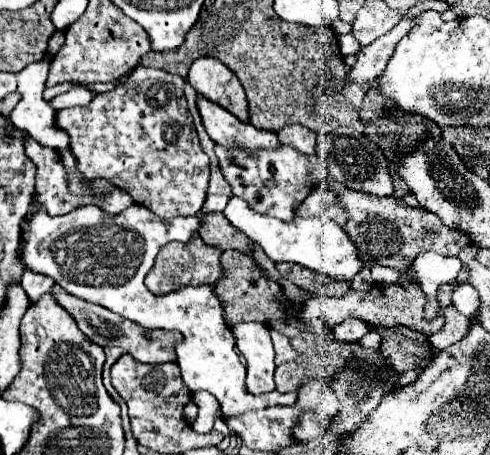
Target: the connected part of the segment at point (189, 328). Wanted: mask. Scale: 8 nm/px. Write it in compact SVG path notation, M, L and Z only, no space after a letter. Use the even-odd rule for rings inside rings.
M35 200L35 202L31 202L29 220L25 220L21 224L19 254L21 254L21 262L27 270L43 272L45 276L51 276L71 296L105 306L111 312L121 314L123 318L129 318L149 330L161 328L161 330L181 332L183 342L175 346L175 352L177 352L177 364L181 368L183 382L187 384L187 388L191 392L199 392L199 390L211 392L219 400L221 412L225 418L235 416L235 414L243 414L247 410L257 410L263 406L267 408L267 406L275 406L275 404L293 404L295 392L289 392L289 394L269 392L263 396L253 396L253 394L245 392L245 366L241 364L241 360L235 354L235 336L231 334L231 326L227 326L227 322L223 318L223 304L221 304L219 296L215 294L215 286L211 286L211 284L179 286L177 290L173 290L169 294L157 296L143 284L147 272L151 270L151 264L155 262L159 248L169 244L171 240L191 242L191 238L195 234L199 234L199 228L201 228L199 216L173 218L173 220L163 222L163 218L155 218L155 214L151 214L151 210L137 206L137 204L129 206L127 210L123 210L121 214L115 214L115 216L103 214L103 210L99 210L97 206L79 206L69 214L53 218Z

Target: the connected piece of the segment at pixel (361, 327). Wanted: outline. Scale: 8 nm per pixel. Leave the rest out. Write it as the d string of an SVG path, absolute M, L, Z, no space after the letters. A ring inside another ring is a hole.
M347 318L339 326L331 330L333 340L337 342L357 342L361 336L365 336L371 330L371 326L359 318Z

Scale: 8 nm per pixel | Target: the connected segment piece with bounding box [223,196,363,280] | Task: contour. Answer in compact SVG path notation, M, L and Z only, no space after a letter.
M237 196L229 200L223 214L233 228L241 230L251 242L261 246L263 252L273 262L293 262L299 266L309 266L311 270L317 270L337 280L353 280L353 276L363 268L363 262L357 256L355 244L347 238L343 228L333 220L327 220L327 226L322 226L322 216L321 220L317 216L315 218L295 216L291 222L281 222L277 218L257 214L255 210L249 208L247 202L243 202Z

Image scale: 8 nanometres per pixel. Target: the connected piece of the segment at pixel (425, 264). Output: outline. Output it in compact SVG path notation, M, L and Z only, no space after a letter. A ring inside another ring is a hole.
M423 252L415 258L409 274L417 282L417 286L427 294L427 304L425 304L427 320L433 320L439 316L437 288L441 284L455 284L459 270L461 270L461 260L453 256L441 256L437 252Z

